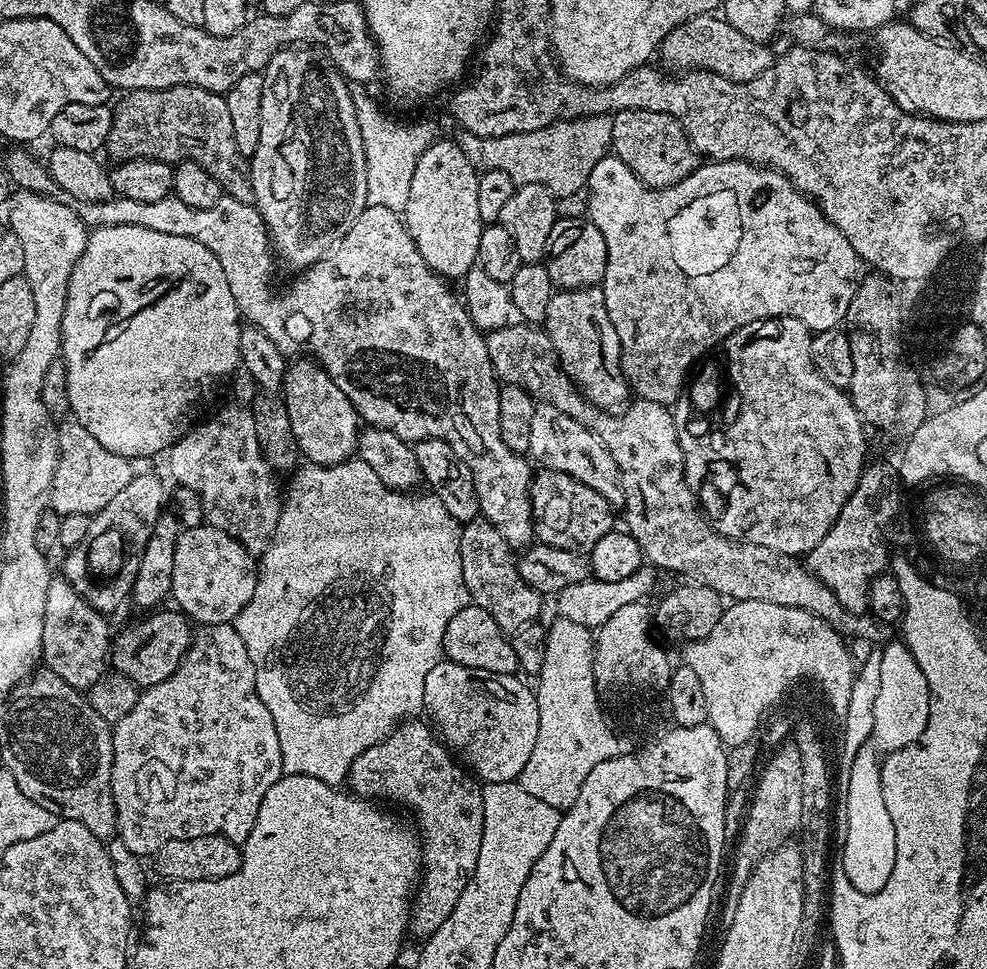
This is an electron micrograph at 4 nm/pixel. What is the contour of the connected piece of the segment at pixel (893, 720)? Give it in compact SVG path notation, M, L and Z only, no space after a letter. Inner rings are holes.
M889 641L882 648L880 664L880 688L873 704L872 742L882 752L905 748L914 743L925 730L929 720L929 686L925 672L914 659L907 643Z

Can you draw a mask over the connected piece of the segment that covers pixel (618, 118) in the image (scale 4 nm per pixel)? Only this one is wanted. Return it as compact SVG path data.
M622 110L612 116L611 151L650 189L669 188L682 182L698 167L696 147L670 114L654 110Z

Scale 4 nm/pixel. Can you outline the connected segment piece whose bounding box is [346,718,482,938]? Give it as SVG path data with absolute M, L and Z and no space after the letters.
M409 718L397 724L387 738L355 756L348 768L346 784L363 799L373 802L393 800L416 815L415 823L422 845L422 879L410 904L408 932L419 938L427 938L438 930L438 926L442 926L442 922L446 922L446 918L450 918L450 910L454 910L458 898L462 898L462 890L466 890L466 882L470 882L474 866L478 866L478 846L482 846L482 788L457 763L453 753L438 739L437 733L422 721L420 718Z

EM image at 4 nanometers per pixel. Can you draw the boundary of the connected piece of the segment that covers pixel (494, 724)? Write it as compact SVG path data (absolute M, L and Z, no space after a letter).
M447 658L441 659L434 670L426 674L423 711L432 715L431 723L443 743L484 784L513 782L519 778L534 750L534 742L538 742L536 693L519 678L516 674L507 676L474 670Z

